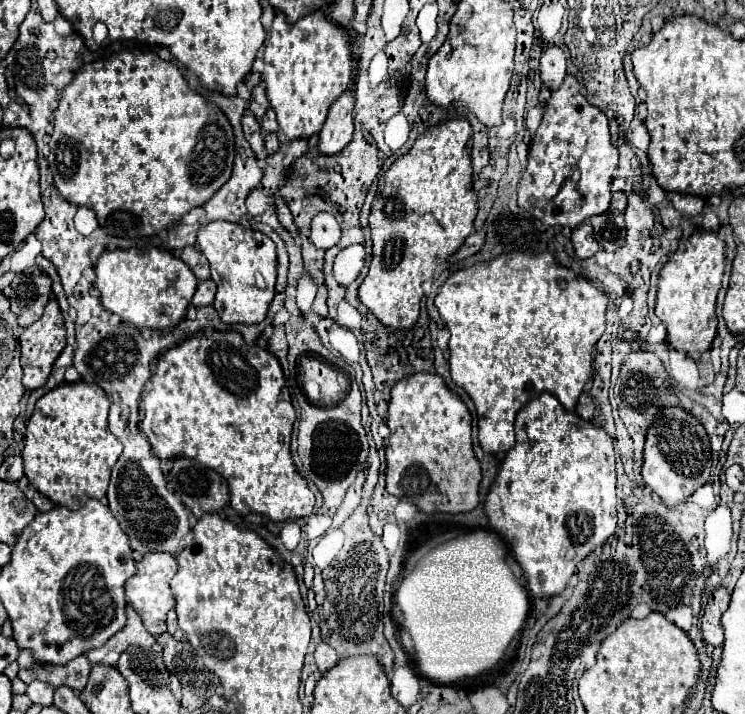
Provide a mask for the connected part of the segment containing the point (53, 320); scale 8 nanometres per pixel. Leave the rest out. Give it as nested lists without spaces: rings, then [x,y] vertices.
[[[49,300],[49,304],[45,306],[43,316],[21,332],[21,336],[19,336],[19,346],[21,346],[23,386],[25,386],[27,390],[41,388],[41,386],[47,382],[49,374],[51,374],[53,362],[57,360],[57,356],[59,356],[61,350],[65,348],[65,320],[63,320],[63,312],[61,312],[57,300]]]

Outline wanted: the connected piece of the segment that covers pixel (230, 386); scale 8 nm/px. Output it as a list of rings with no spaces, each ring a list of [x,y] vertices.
[[[201,332],[177,346],[173,346],[171,350],[167,350],[165,354],[159,356],[157,362],[157,370],[149,380],[149,386],[143,392],[143,400],[141,400],[141,408],[143,408],[143,420],[141,420],[141,430],[147,436],[147,440],[153,446],[155,456],[159,456],[161,460],[173,460],[173,458],[193,458],[197,462],[201,462],[203,466],[209,466],[211,470],[217,470],[217,474],[221,474],[227,482],[229,482],[229,492],[231,492],[231,508],[235,512],[239,512],[241,516],[247,514],[261,514],[261,516],[269,516],[273,522],[285,522],[291,518],[303,518],[309,516],[315,504],[315,496],[309,490],[307,482],[297,474],[293,458],[291,458],[291,450],[289,450],[289,440],[291,440],[291,432],[293,432],[293,422],[297,420],[295,416],[295,408],[291,404],[291,396],[285,388],[285,378],[283,378],[283,370],[279,360],[265,348],[261,348],[259,344],[245,344],[243,336],[239,332]]]

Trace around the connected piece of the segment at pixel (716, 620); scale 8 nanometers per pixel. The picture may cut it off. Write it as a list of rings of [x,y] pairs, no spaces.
[[[715,590],[715,598],[707,604],[703,616],[701,616],[701,636],[711,646],[723,644],[723,626],[721,626],[721,614],[729,606],[729,594],[725,590]]]

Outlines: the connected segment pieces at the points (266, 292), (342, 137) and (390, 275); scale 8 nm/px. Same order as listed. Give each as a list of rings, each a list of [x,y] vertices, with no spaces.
[[[209,222],[199,228],[199,250],[211,266],[211,278],[217,284],[215,310],[221,322],[233,324],[261,324],[271,306],[277,280],[277,250],[275,244],[261,232],[231,222]]]
[[[353,84],[337,102],[333,102],[329,116],[319,132],[319,152],[333,156],[341,152],[353,138]]]
[[[467,118],[449,120],[423,132],[413,148],[381,176],[369,214],[373,260],[357,290],[371,314],[389,328],[413,328],[423,298],[421,284],[431,280],[439,262],[451,258],[473,232],[477,196],[471,184],[471,138]]]

